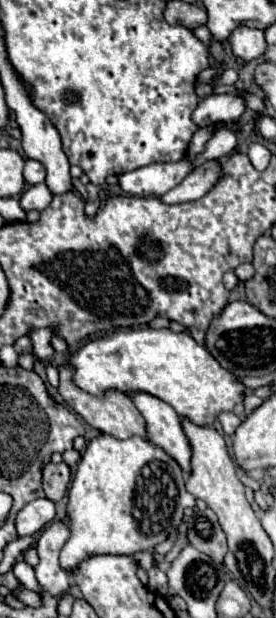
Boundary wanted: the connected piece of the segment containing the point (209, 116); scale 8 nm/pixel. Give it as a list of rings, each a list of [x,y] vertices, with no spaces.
[[[220,94],[220,96],[208,96],[204,98],[196,110],[192,112],[192,120],[198,128],[208,128],[216,124],[230,124],[238,120],[244,112],[244,100],[240,96]]]

